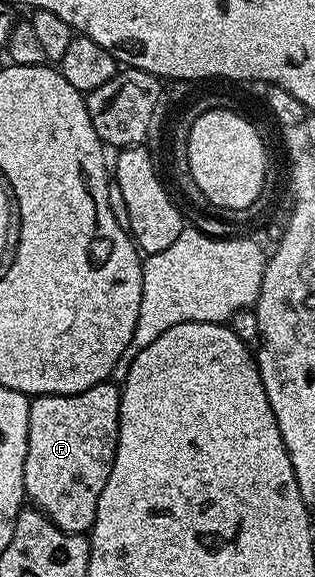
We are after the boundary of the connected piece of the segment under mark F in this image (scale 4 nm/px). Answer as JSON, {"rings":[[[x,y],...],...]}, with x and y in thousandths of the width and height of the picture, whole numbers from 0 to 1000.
{"rings":[[[337,659],[225,686],[137,683],[92,700],[86,797],[73,811],[79,861],[216,925],[279,927],[295,917],[314,860],[371,782],[384,678]]]}

